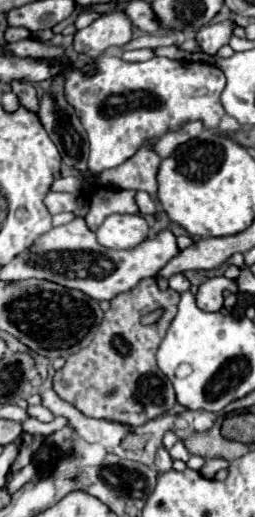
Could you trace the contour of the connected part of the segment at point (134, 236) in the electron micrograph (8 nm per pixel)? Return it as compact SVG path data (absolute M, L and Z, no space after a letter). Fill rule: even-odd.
M109 215L97 229L97 241L103 247L111 247L111 249L137 247L141 239L147 239L147 221L141 215Z

